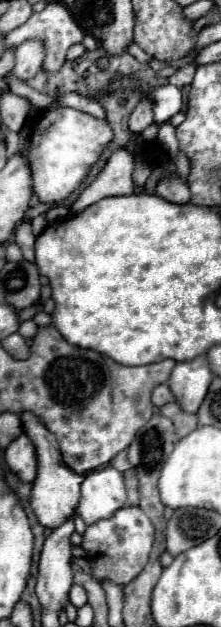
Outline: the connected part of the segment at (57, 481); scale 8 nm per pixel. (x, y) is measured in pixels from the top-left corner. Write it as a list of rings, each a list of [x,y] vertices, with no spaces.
[[[23,413],[21,415],[23,419],[23,429],[25,429],[25,435],[31,439],[31,443],[35,445],[35,455],[37,455],[37,477],[33,481],[33,489],[31,489],[31,509],[37,517],[37,521],[43,525],[43,527],[49,527],[49,529],[55,529],[59,527],[63,521],[67,521],[75,509],[77,509],[77,503],[79,503],[79,487],[83,483],[83,477],[77,475],[75,471],[71,471],[63,459],[61,459],[61,451],[59,451],[59,445],[57,445],[57,439],[51,431],[47,431],[39,419],[35,419],[35,415],[31,413]]]

